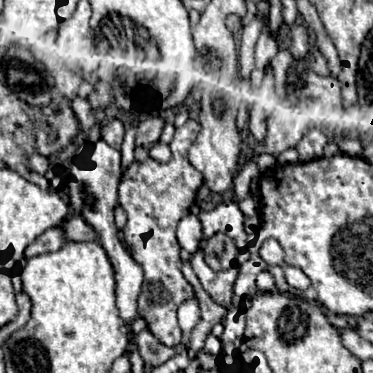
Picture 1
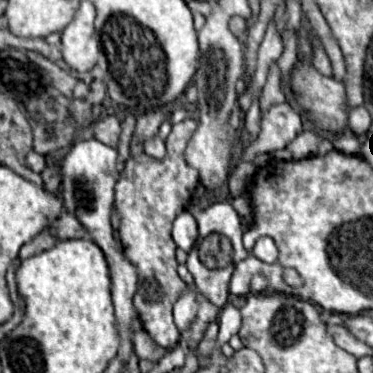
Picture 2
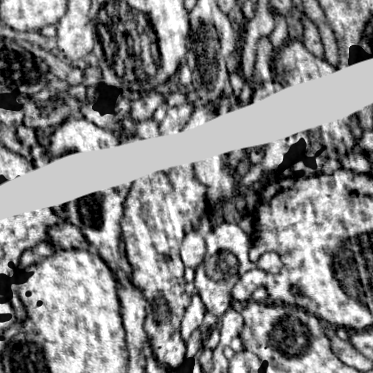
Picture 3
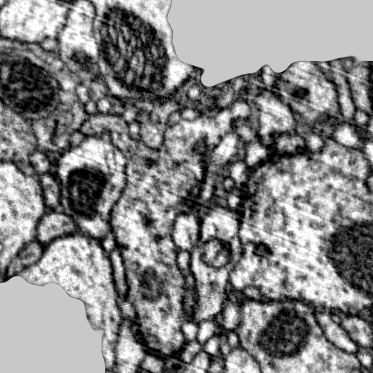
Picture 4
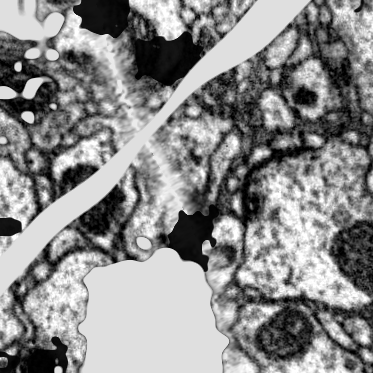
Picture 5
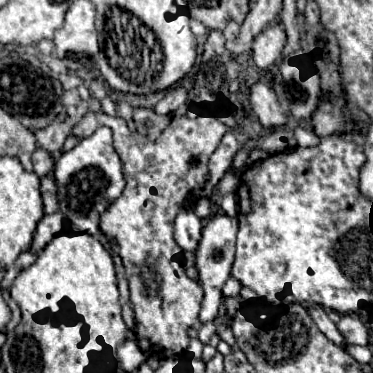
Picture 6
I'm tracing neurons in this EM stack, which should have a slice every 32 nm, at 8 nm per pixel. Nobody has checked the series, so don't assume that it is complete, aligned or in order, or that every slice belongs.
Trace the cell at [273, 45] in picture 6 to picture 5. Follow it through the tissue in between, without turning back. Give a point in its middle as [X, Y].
[286, 42]

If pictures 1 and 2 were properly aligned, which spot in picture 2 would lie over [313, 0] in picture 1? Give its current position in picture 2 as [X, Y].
[318, 1]

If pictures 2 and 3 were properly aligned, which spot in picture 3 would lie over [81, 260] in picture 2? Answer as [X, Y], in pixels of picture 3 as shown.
[87, 274]

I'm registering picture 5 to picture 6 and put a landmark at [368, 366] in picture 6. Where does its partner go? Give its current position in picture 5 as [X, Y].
[372, 366]

